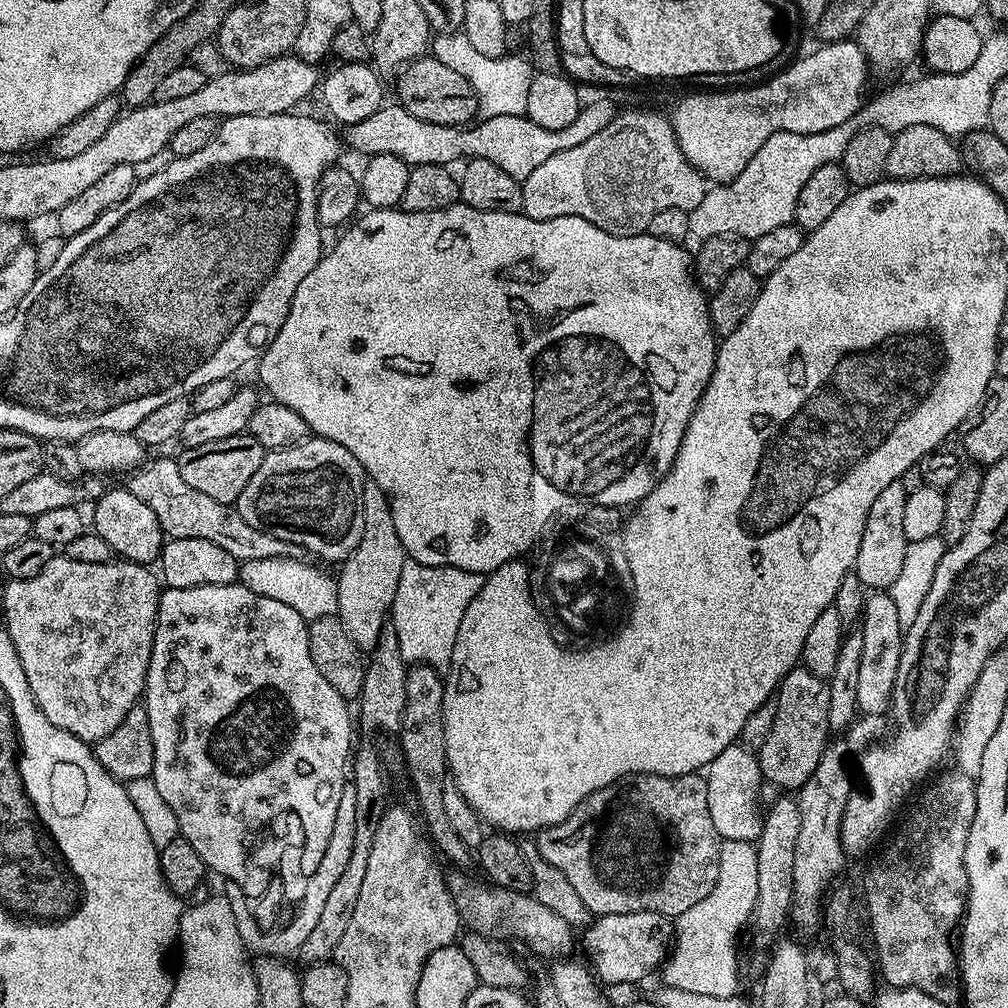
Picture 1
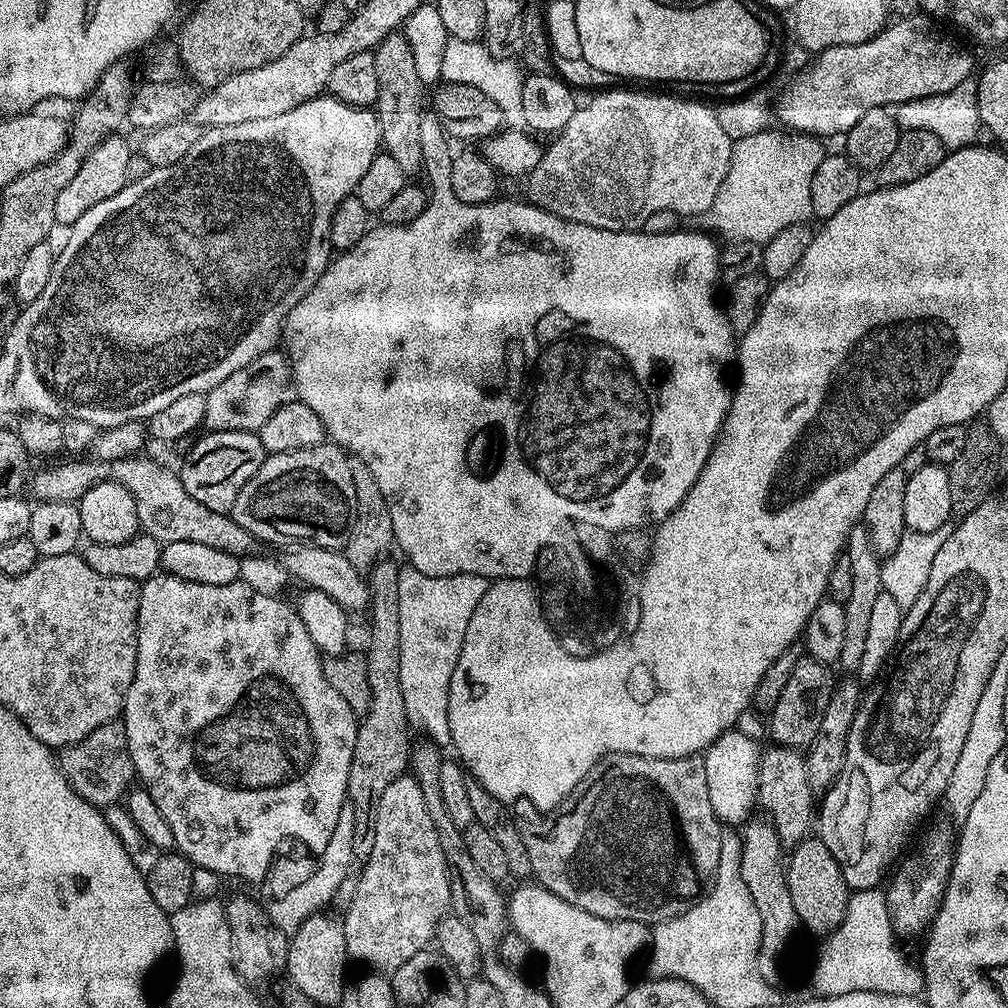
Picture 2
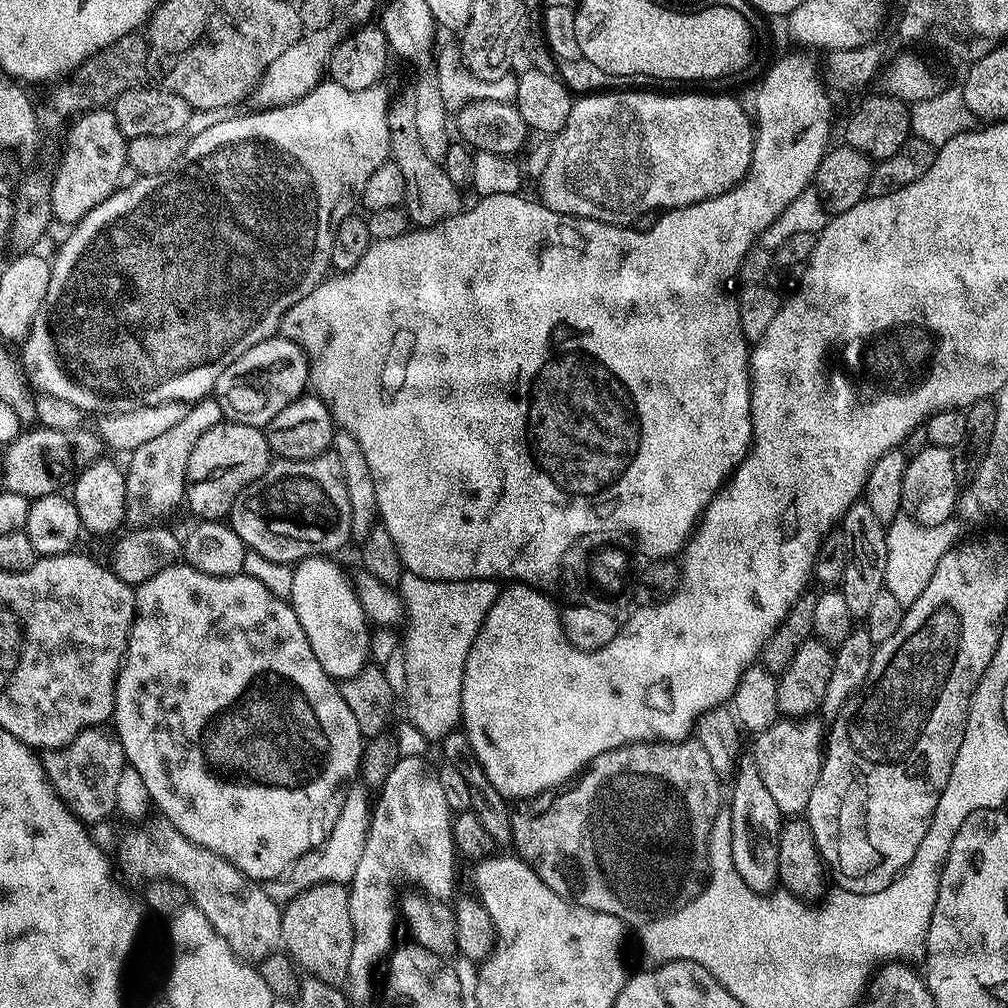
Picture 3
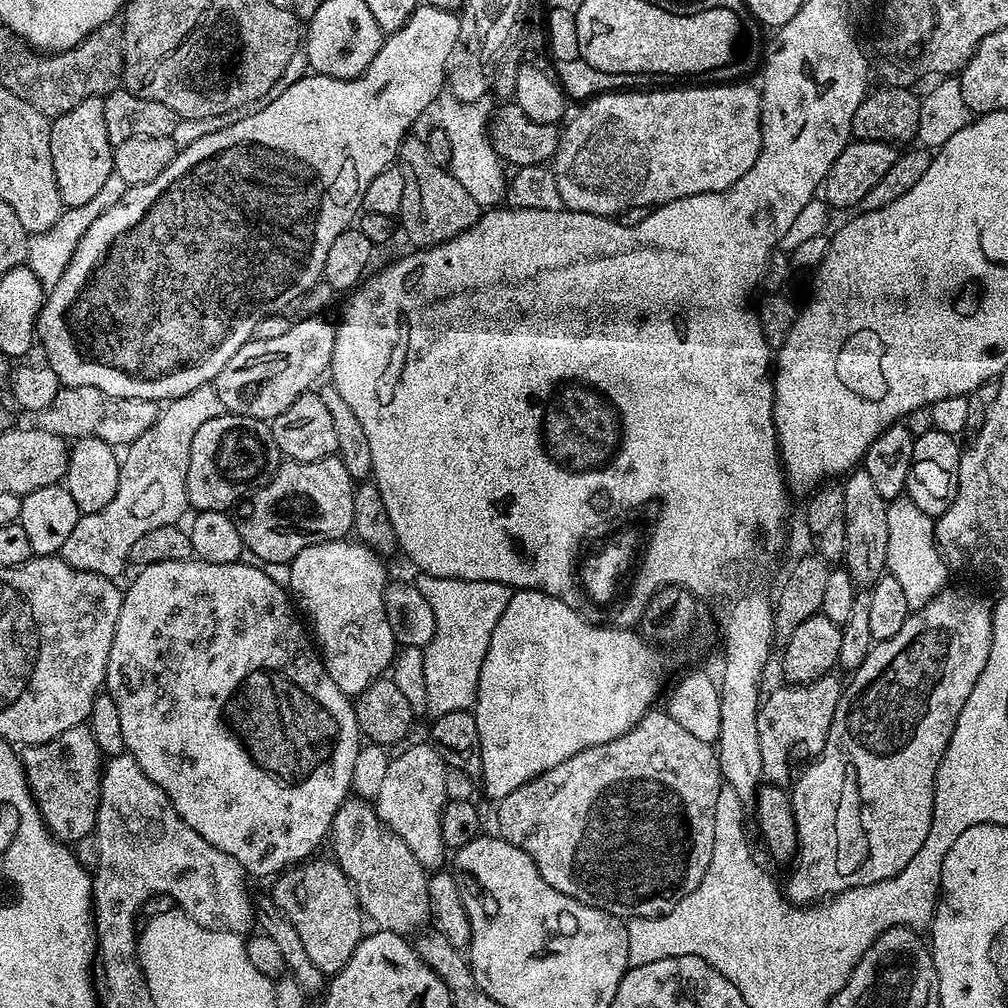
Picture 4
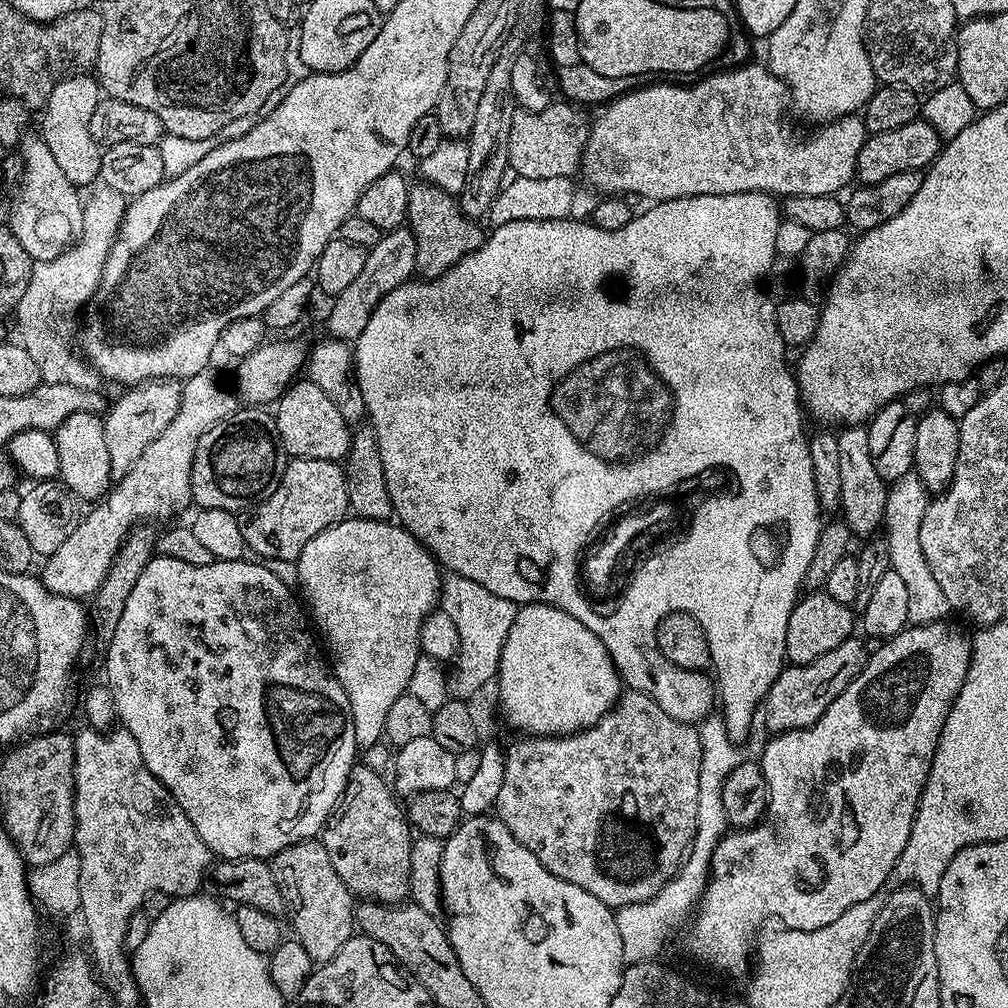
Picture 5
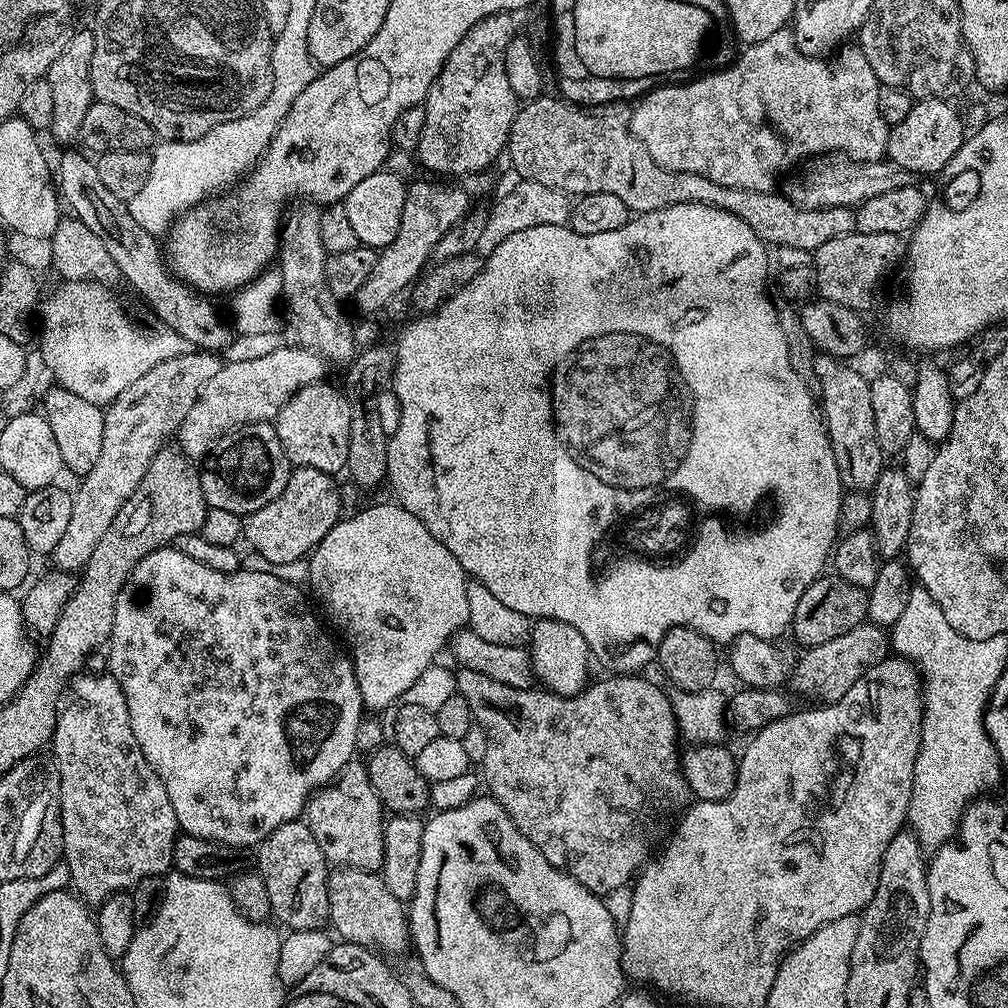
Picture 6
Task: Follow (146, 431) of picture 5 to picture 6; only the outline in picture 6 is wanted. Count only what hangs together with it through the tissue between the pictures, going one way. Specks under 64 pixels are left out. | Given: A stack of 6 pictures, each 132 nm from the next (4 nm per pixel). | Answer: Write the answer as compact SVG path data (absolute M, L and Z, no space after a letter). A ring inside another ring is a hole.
M195 350L190 354L182 354L181 357L170 358L169 361L162 361L154 366L152 370L146 371L136 382L130 383L126 390L122 390L111 404L104 408L104 425L102 426L102 450L98 453L98 462L94 462L94 470L87 472L79 481L80 484L74 488L72 498L72 509L70 510L70 523L66 526L66 534L58 541L58 546L50 554L55 567L59 571L69 574L76 574L83 569L86 562L90 562L90 554L94 554L94 546L110 530L110 522L122 510L126 498L138 490L138 482L146 474L150 462L160 453L160 449L169 443L168 440L177 435L181 422L190 414L190 406L198 398L198 394L218 374L221 357L214 352Z

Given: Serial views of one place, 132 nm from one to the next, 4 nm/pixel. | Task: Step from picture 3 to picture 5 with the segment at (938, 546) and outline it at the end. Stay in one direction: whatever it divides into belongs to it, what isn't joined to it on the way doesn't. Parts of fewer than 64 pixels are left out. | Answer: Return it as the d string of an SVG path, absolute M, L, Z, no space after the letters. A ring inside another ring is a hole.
M914 470L902 474L902 478L898 478L889 487L888 497L886 498L886 510L884 511L883 531L886 533L888 541L888 549L890 550L890 562L892 563L891 571L896 572L902 578L902 582L906 582L906 591L910 594L910 602L907 608L910 610L908 615L909 625L919 626L929 622L940 622L945 619L946 601L942 594L942 586L938 586L938 582L934 578L934 574L930 571L930 566L926 562L926 558L922 554L922 534L920 527L922 526L922 518L926 518L926 510L930 503L930 493L928 487L922 482L922 478Z

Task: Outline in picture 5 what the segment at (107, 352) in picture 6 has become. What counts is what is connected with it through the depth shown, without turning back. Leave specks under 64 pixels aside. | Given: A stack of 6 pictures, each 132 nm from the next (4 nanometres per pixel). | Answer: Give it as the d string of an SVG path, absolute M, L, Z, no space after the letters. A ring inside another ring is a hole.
M104 185L95 187L89 200L84 204L83 230L81 237L75 241L72 247L54 260L35 261L31 271L29 285L25 288L22 300L18 302L14 311L16 318L16 332L18 342L30 354L30 358L38 365L40 379L45 384L58 384L76 386L79 389L98 390L102 384L102 378L93 366L87 361L75 358L71 348L76 340L78 332L78 320L72 316L76 315L87 305L96 293L101 282L101 274L104 273L106 258L112 252L113 242L120 230L121 222L127 212L127 197L119 194L116 190Z

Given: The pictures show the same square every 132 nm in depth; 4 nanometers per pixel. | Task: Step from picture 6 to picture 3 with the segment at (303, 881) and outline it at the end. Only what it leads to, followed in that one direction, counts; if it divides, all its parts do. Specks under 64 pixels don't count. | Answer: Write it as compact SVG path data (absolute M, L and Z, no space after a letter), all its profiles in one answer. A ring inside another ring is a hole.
M313 884L297 891L280 913L280 943L301 973L326 984L343 985L350 970L350 950L354 950L354 926L350 922L348 888L342 884Z

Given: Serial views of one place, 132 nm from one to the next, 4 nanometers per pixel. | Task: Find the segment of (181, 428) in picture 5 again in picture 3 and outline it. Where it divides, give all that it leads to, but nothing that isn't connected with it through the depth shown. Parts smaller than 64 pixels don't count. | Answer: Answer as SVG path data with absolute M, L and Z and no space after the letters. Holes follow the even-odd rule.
M214 398L195 401L189 407L186 418L166 434L153 438L150 442L138 446L127 457L124 481L126 482L126 498L128 499L127 515L136 522L156 522L159 516L167 514L171 508L184 504L184 483L186 482L186 466L190 462L190 454L194 446L198 446L198 438L206 434L214 425L224 420L222 410Z

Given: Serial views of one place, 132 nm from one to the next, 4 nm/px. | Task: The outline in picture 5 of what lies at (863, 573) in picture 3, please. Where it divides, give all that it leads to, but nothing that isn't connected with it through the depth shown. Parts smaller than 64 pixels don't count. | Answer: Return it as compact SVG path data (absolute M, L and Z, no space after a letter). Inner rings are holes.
M864 426L845 427L837 435L836 441L838 442L838 463L842 474L842 494L840 495L842 519L848 525L853 537L875 537L884 523L889 485L880 477L878 470L874 470L874 458L870 458L868 429Z

